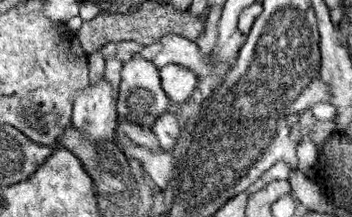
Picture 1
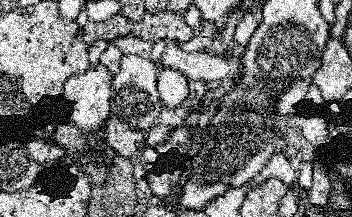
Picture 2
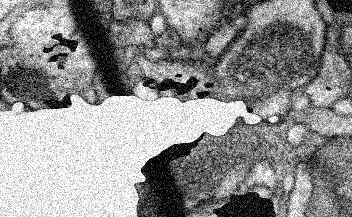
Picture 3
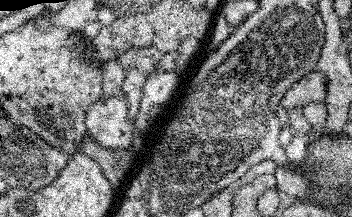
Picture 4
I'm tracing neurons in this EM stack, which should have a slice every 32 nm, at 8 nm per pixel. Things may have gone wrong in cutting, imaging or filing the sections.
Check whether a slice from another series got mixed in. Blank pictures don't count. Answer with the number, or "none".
none

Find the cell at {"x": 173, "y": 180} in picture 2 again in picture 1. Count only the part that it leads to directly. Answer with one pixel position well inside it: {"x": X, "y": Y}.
{"x": 159, "y": 164}

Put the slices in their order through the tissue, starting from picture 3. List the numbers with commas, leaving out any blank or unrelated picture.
3, 2, 1, 4

